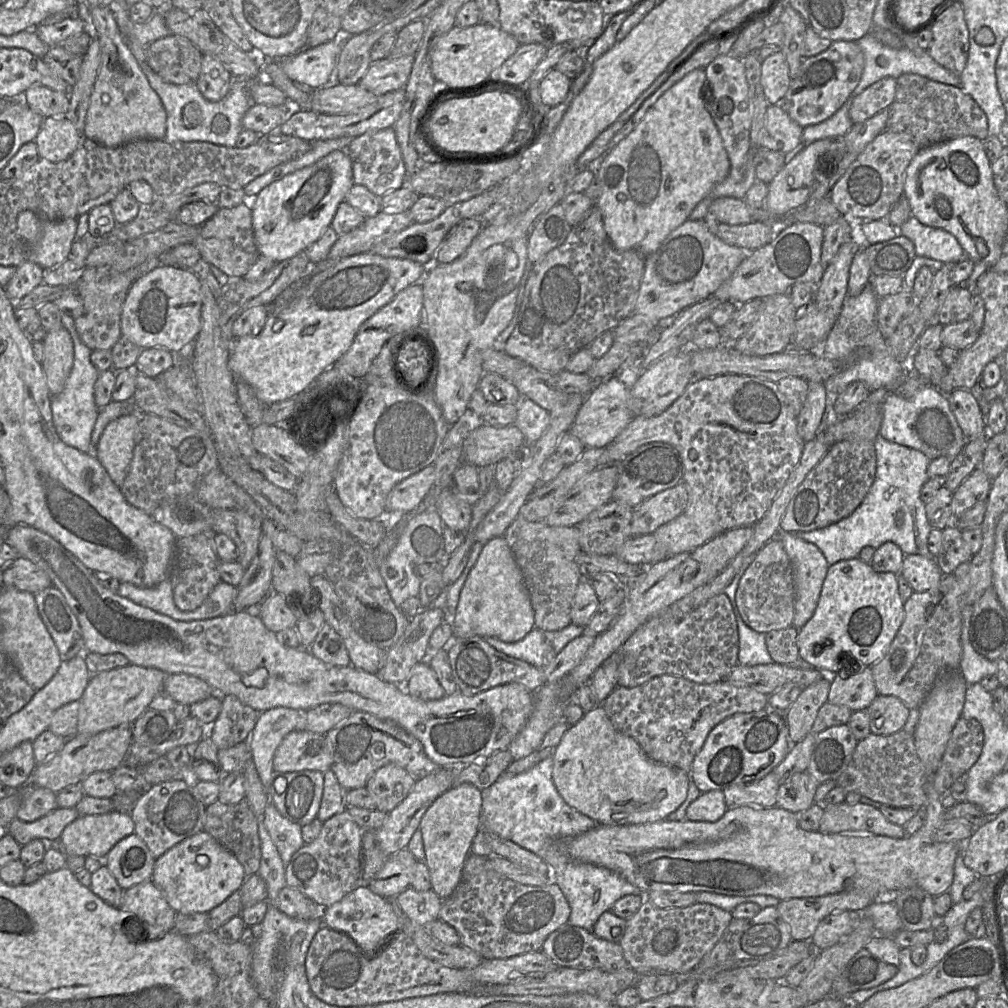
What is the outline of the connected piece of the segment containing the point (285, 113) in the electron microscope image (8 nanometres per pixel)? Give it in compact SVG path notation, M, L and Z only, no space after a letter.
M254 103L245 113L242 125L258 135L266 135L282 125L293 110L295 108L290 103L277 107Z

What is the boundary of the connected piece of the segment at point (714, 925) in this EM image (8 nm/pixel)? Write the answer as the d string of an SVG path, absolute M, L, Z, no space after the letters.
M644 896L640 908L627 920L619 944L628 967L638 973L671 972L685 975L713 949L732 919L731 912L711 904L695 902L687 907L661 909Z

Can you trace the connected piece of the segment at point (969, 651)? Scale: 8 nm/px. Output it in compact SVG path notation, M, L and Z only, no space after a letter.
M968 606L962 609L962 657L958 669L967 685L979 683L985 676L996 675L997 673L997 661L989 660L978 654L972 647L968 638L972 608L973 606Z

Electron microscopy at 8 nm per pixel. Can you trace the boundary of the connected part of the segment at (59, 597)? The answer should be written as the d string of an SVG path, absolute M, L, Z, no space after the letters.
M53 585L34 594L39 615L62 661L85 652L81 628L63 594Z

